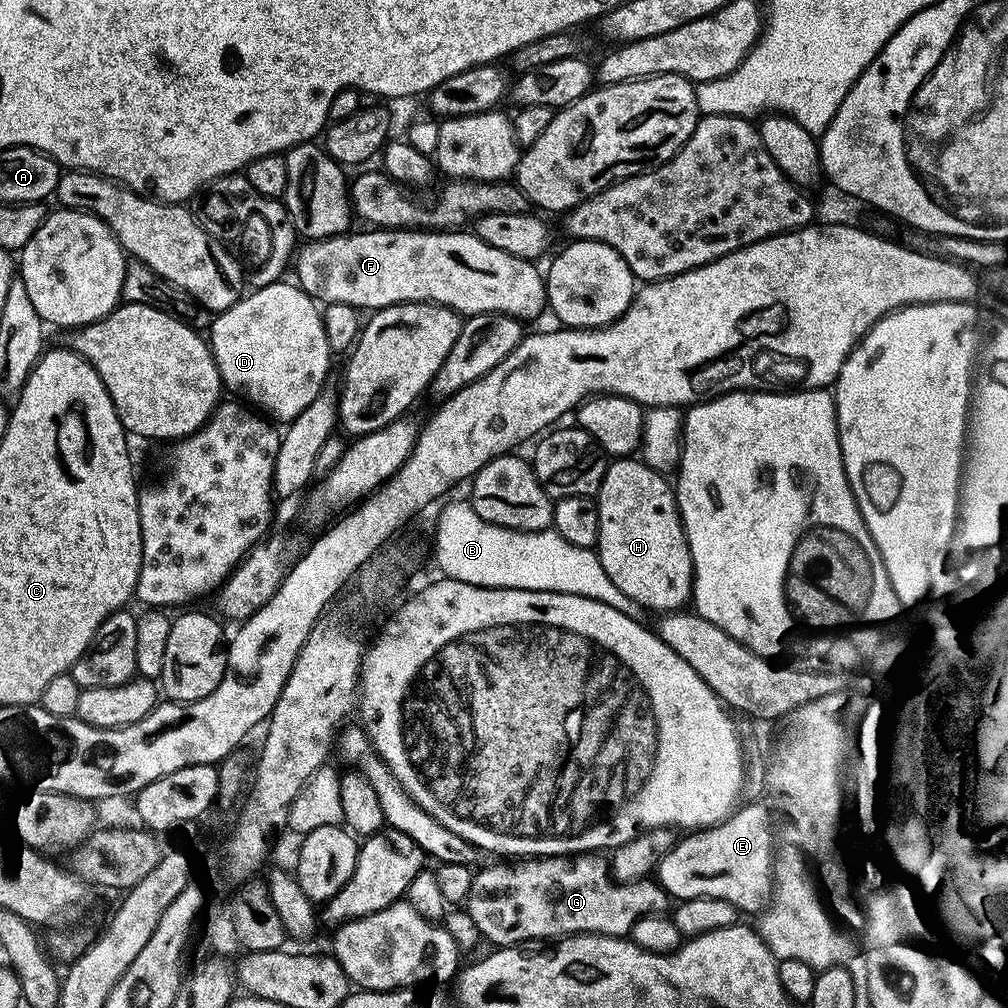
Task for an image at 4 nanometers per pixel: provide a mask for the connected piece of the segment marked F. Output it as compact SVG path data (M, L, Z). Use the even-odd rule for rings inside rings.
M364 230L368 232L356 232L351 234L341 234L339 236L327 236L325 240L309 239L304 249L301 247L294 256L294 268L296 264L296 276L299 287L303 288L313 300L323 302L324 304L333 304L334 302L342 302L349 304L357 310L375 310L377 308L385 308L391 304L414 304L417 302L431 302L440 304L443 308L453 308L455 312L459 312L461 317L483 316L485 314L499 314L501 316L514 316L521 322L532 320L540 311L546 308L546 280L536 269L537 265L531 260L523 260L514 254L506 254L506 250L498 250L494 246L490 246L486 242L482 242L482 238L473 234L468 230Z

